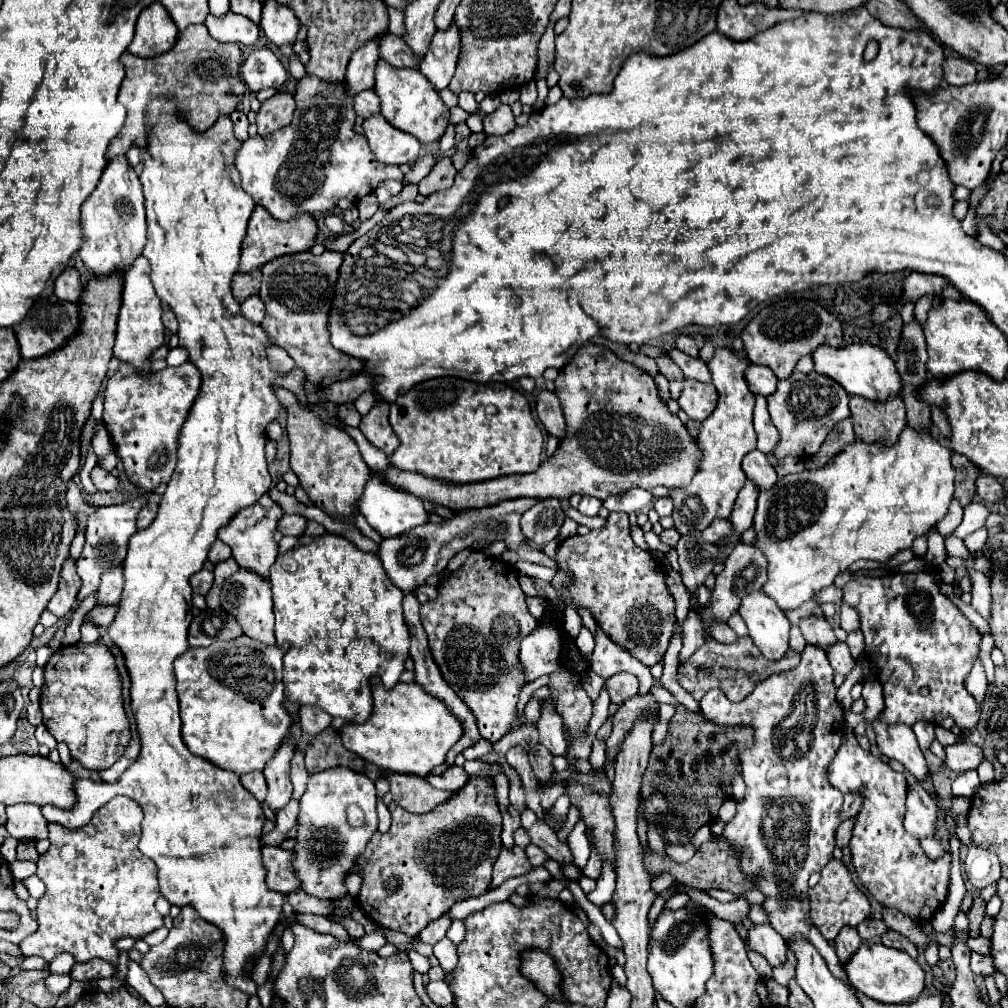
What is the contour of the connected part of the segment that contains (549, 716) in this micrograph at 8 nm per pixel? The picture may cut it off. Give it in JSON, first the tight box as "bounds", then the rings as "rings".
{"bounds":[537,699,568,756],"rings":[[[552,699],[541,703],[541,717],[537,723],[539,743],[545,746],[554,756],[566,755],[568,742],[563,731],[563,719],[557,712]]]}

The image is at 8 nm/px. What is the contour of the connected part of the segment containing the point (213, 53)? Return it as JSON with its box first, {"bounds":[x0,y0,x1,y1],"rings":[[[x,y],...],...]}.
{"bounds":[107,24,245,160],"rings":[[[205,24],[189,26],[185,32],[181,32],[181,42],[177,42],[169,52],[161,56],[141,58],[133,56],[131,52],[123,52],[121,64],[127,72],[117,100],[127,108],[127,120],[107,148],[107,160],[129,152],[133,146],[139,148],[139,152],[145,152],[147,106],[157,98],[173,100],[177,106],[177,116],[183,118],[195,132],[205,132],[221,114],[231,114],[245,92],[245,84],[239,76],[241,60],[241,48],[237,44],[223,44],[213,40]]]}

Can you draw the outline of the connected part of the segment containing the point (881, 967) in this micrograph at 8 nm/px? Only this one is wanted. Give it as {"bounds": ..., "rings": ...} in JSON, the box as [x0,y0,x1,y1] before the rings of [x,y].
{"bounds":[843,942,925,1004],"rings":[[[863,942],[861,948],[853,954],[849,964],[843,966],[849,982],[861,990],[865,996],[885,1002],[885,1004],[901,1004],[913,1002],[919,998],[921,990],[925,988],[925,972],[907,952],[883,946],[881,942]]]}

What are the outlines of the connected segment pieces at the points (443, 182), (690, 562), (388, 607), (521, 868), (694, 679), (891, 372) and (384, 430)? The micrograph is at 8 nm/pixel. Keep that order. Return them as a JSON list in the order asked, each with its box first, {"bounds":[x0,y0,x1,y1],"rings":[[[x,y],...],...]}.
[{"bounds":[419,158,455,196],"rings":[[[441,158],[431,174],[427,178],[423,178],[419,182],[419,192],[423,196],[429,196],[437,190],[443,190],[443,188],[449,188],[453,184],[453,178],[455,178],[455,166],[453,166],[453,160],[451,158]]]},{"bounds":[677,518,741,596],"rings":[[[727,518],[713,520],[705,530],[693,528],[691,532],[687,532],[679,538],[677,554],[679,554],[679,564],[681,564],[681,578],[691,596],[695,596],[695,590],[705,582],[705,578],[713,570],[713,566],[723,564],[739,542],[741,542],[741,536],[735,532],[733,524]]]},{"bounds":[269,534,409,724],"rings":[[[325,534],[319,538],[301,538],[295,548],[279,554],[269,578],[275,602],[275,638],[277,644],[289,644],[283,656],[287,698],[299,706],[319,706],[333,718],[339,716],[345,722],[361,724],[369,720],[373,714],[371,676],[381,676],[385,686],[395,686],[409,656],[409,630],[401,610],[403,594],[389,580],[381,560],[375,554],[359,550],[343,536]]]},{"bounds":[493,846,531,886],"rings":[[[511,846],[511,848],[501,848],[499,858],[493,866],[493,886],[503,884],[505,880],[513,878],[513,876],[521,876],[531,868],[525,850],[519,846]]]},{"bounds":[679,638,801,700],"rings":[[[707,638],[705,644],[685,664],[679,664],[679,684],[695,700],[701,700],[705,692],[709,692],[711,688],[723,690],[729,700],[743,700],[755,688],[759,680],[765,680],[765,676],[771,676],[775,672],[793,670],[799,664],[799,660],[801,660],[801,652],[795,652],[795,650],[789,650],[777,662],[765,660],[765,656],[757,652],[753,640],[749,638],[739,638],[735,644],[721,644],[717,640]]]},{"bounds":[813,342,905,402],"rings":[[[869,342],[851,344],[843,350],[823,346],[823,348],[817,348],[817,352],[813,352],[813,360],[815,360],[815,372],[821,372],[837,380],[851,396],[863,396],[873,402],[885,402],[889,400],[889,396],[901,396],[905,390],[905,384],[899,376],[895,360],[883,348]]]},{"bounds":[359,400,399,456],"rings":[[[379,400],[369,414],[363,416],[359,430],[365,434],[365,438],[377,446],[379,450],[383,450],[387,456],[393,454],[393,450],[397,448],[399,440],[389,424],[389,404],[385,400]]]}]

